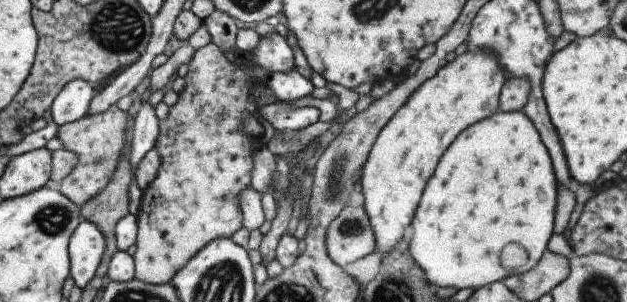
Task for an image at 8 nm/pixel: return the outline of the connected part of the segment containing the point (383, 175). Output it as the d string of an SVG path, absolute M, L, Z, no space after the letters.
M466 50L418 86L378 132L363 163L359 182L363 210L375 236L375 251L383 257L393 250L403 230L411 224L424 184L445 148L461 130L498 111L504 73L495 54Z

